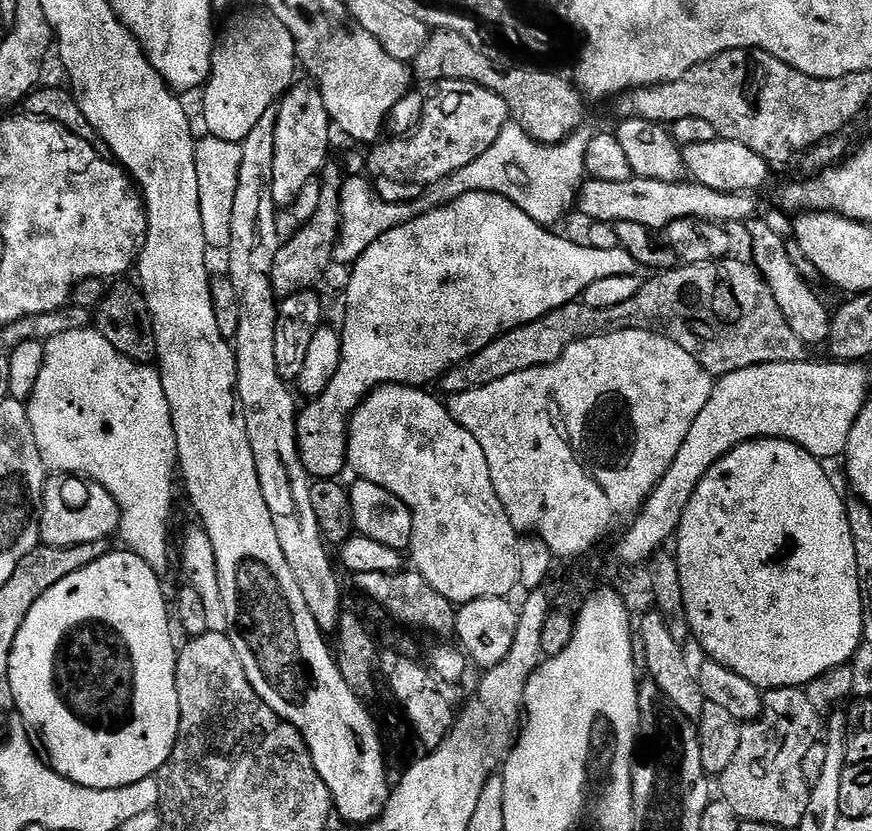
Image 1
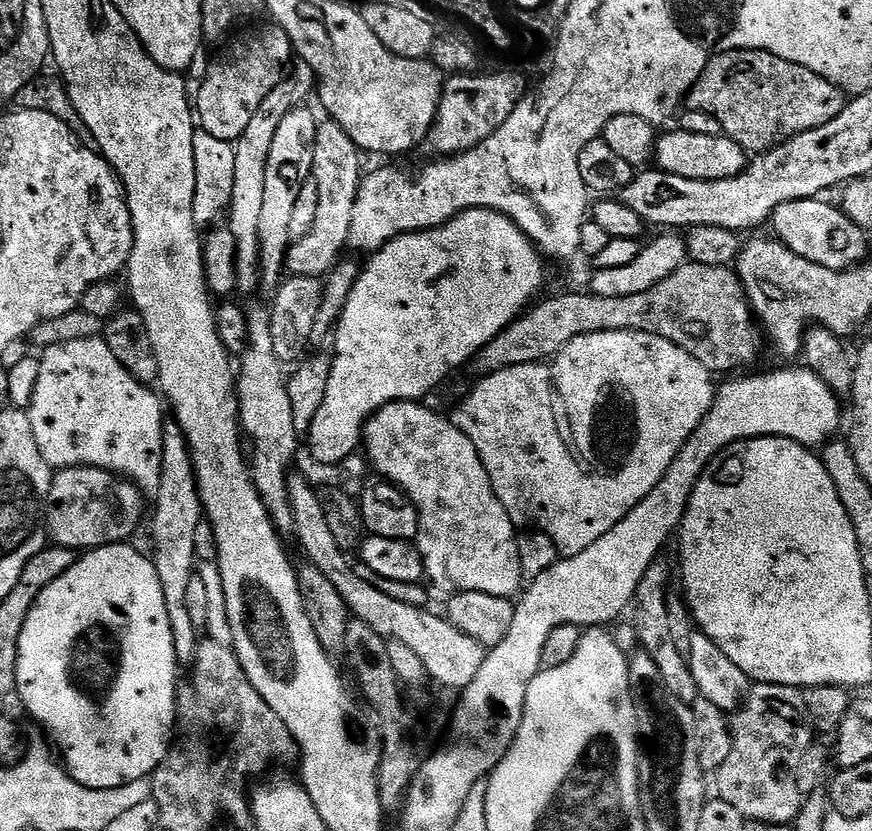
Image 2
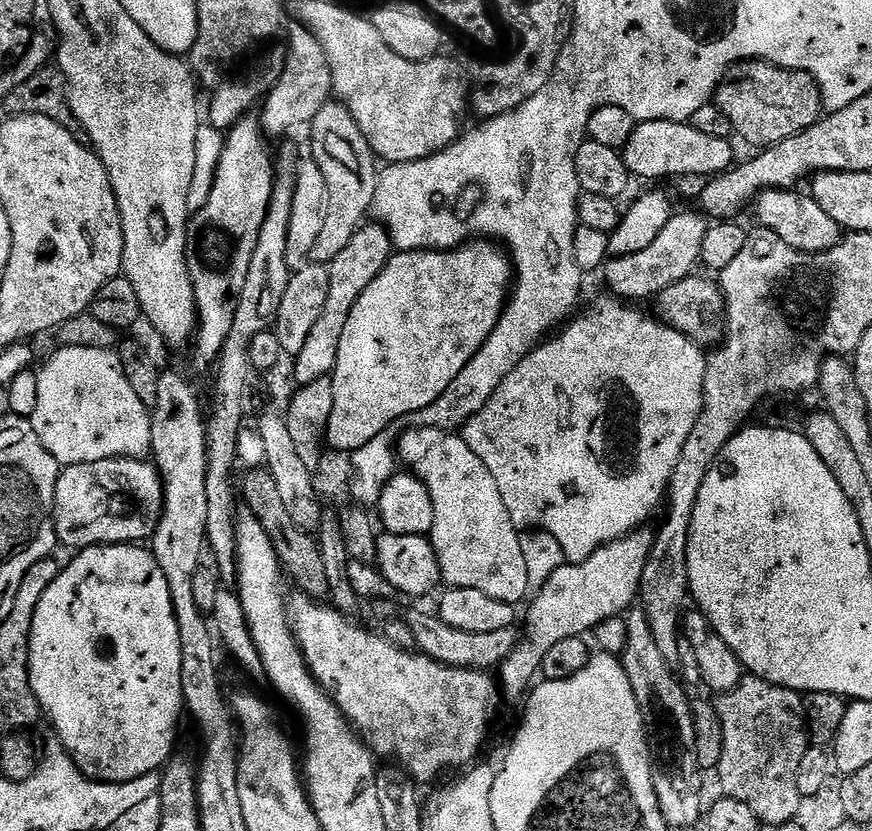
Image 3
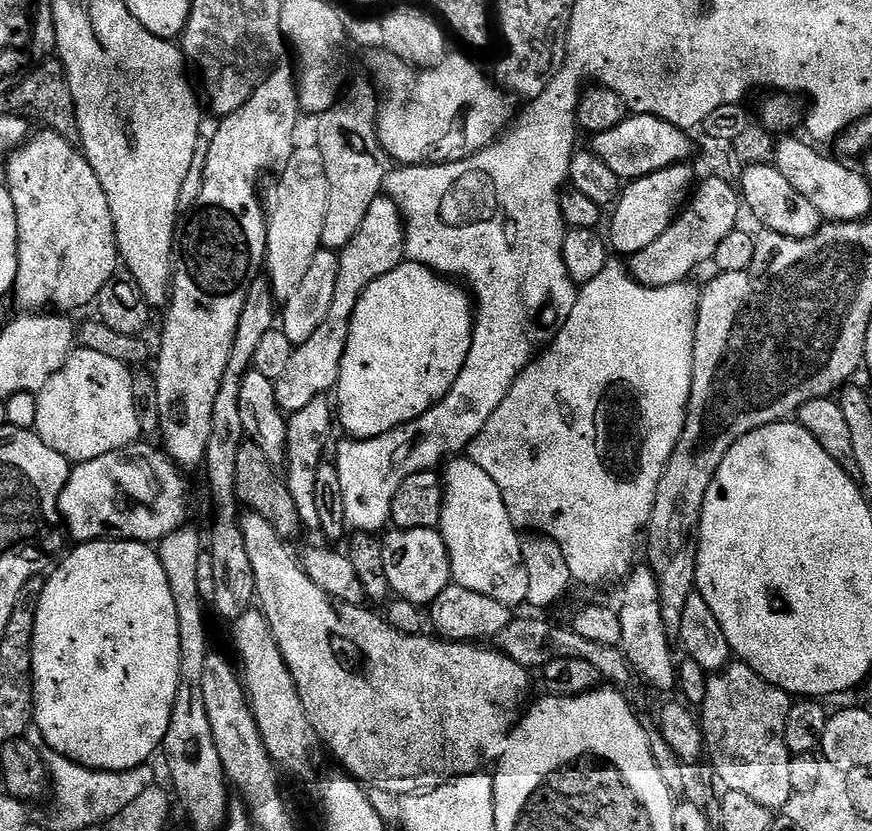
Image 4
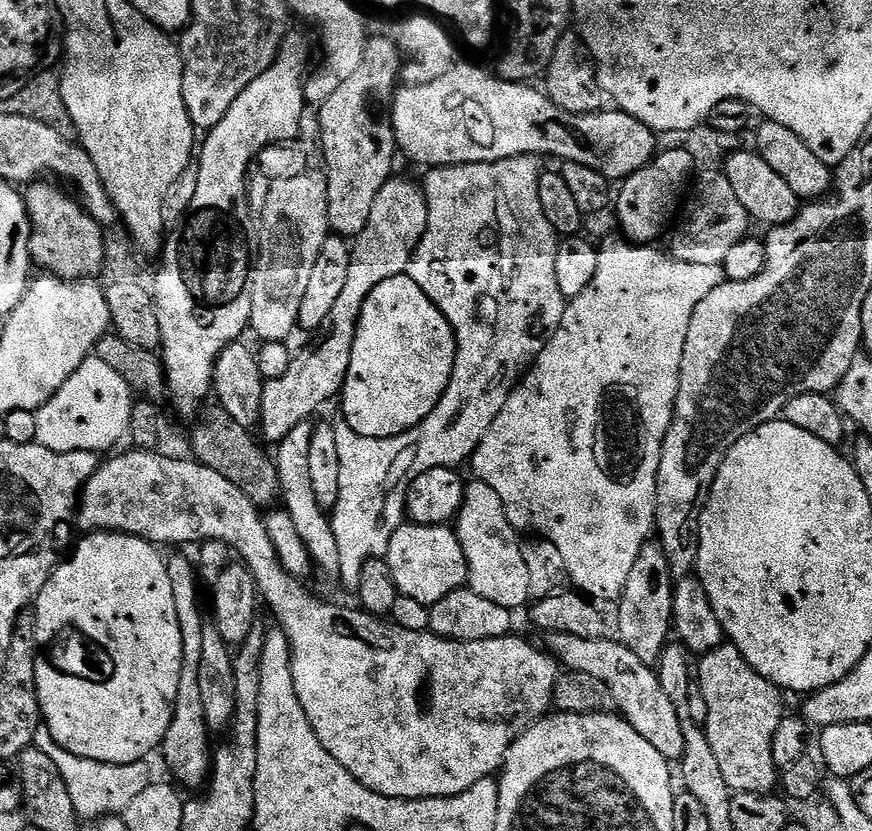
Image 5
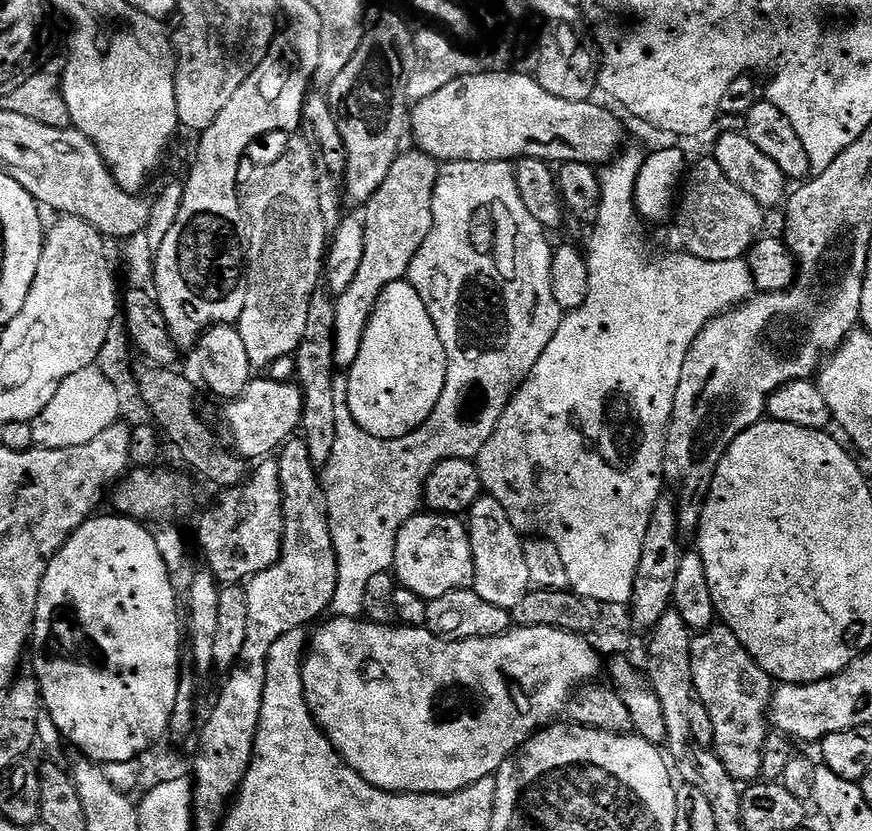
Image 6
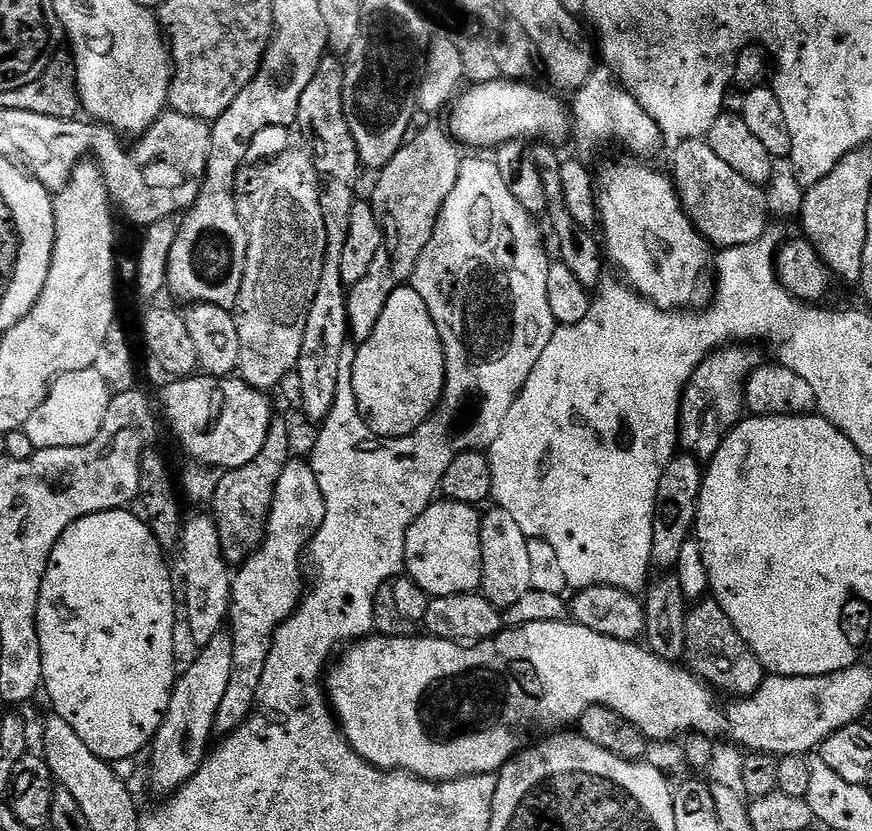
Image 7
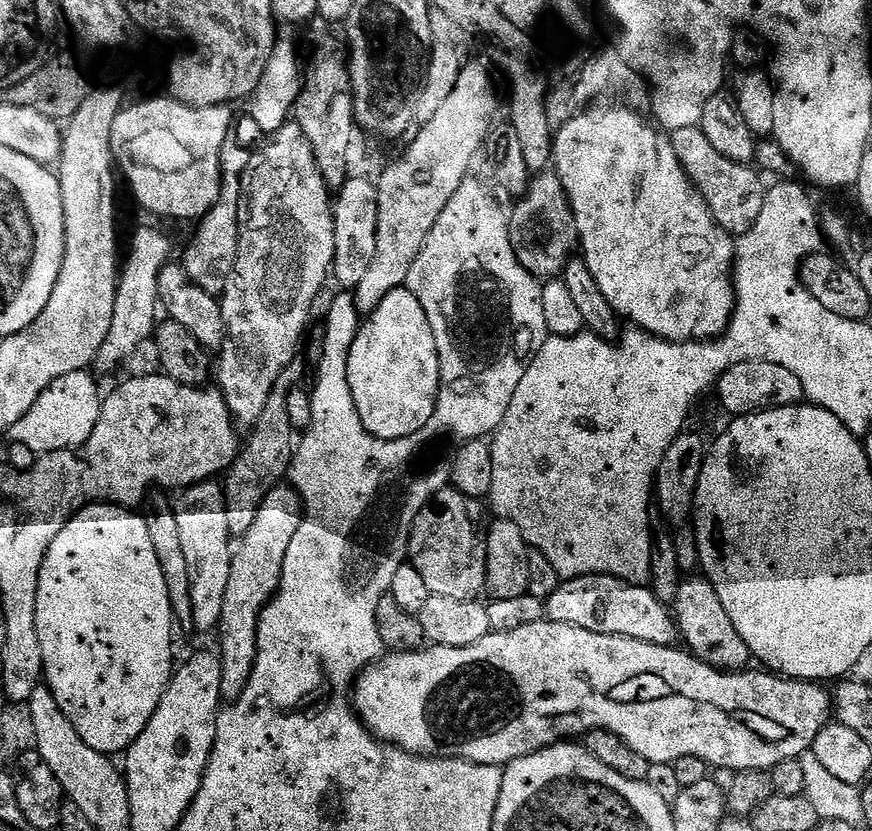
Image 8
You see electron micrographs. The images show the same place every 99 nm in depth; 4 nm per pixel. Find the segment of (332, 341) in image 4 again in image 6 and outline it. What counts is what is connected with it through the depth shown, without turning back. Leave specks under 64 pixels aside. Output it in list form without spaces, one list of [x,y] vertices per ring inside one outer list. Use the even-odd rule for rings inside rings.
[[[401,151],[394,166],[390,166],[390,174],[386,174],[386,182],[378,186],[378,190],[362,208],[366,254],[362,256],[358,274],[354,274],[354,282],[350,282],[350,286],[346,286],[346,290],[335,297],[336,366],[340,370],[351,368],[354,358],[358,358],[372,311],[376,309],[378,298],[386,286],[407,277],[410,262],[414,262],[418,250],[422,250],[422,242],[426,242],[432,233],[432,207],[441,165],[425,152],[408,151]],[[252,379],[240,396],[227,401],[225,408],[228,409],[224,412],[228,432],[232,435],[231,447],[248,462],[259,462],[283,448],[299,429],[302,418],[304,394],[299,383],[263,379]]]

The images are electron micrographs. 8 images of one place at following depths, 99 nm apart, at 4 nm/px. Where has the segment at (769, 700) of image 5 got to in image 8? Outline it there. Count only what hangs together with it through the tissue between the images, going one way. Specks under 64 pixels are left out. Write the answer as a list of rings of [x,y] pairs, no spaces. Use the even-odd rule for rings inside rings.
[[[692,574],[681,579],[678,594],[674,601],[676,626],[682,640],[685,640],[692,655],[704,664],[718,669],[720,672],[743,672],[749,667],[748,660],[753,659],[752,651],[742,642],[742,634],[734,630],[734,622],[730,622],[730,614],[718,599],[714,586],[703,574]]]

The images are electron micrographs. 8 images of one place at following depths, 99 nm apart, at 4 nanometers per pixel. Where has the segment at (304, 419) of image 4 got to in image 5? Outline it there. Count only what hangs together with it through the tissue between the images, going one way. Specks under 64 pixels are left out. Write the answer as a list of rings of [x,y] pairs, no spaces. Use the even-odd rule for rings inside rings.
[[[305,422],[294,426],[286,438],[282,438],[274,448],[274,459],[280,479],[282,508],[290,514],[294,522],[294,530],[298,530],[298,538],[306,546],[315,571],[320,571],[328,580],[336,580],[340,574],[340,555],[338,554],[338,538],[334,538],[332,521],[329,513],[318,506],[318,498],[314,498],[314,485],[310,482],[310,438],[313,425]]]

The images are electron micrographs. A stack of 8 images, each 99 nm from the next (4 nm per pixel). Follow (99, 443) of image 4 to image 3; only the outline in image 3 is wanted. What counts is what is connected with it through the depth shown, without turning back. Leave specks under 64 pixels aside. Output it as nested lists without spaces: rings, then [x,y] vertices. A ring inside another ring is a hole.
[[[60,346],[57,349],[45,362],[44,369],[39,369],[38,404],[30,417],[42,446],[46,446],[48,453],[62,466],[147,457],[152,451],[152,413],[149,405],[144,404],[138,394],[134,394],[134,386],[130,386],[130,378],[126,378],[119,351],[111,348],[94,350],[82,346]]]

